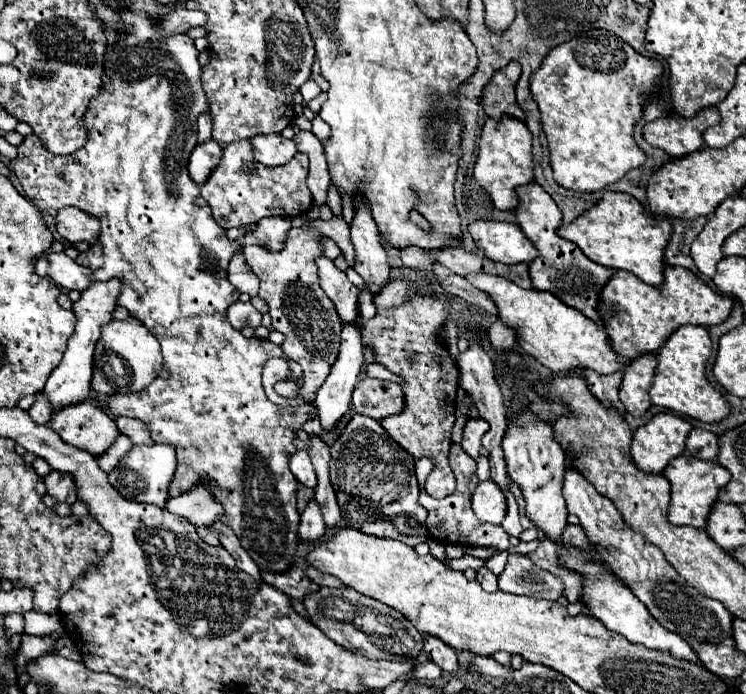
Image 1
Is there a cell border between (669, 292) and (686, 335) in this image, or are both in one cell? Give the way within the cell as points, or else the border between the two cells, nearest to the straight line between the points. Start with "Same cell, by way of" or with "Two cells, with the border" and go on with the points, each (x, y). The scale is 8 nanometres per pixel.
Two cells, with the border (656, 354), (669, 339), (669, 336), (681, 326), (695, 325), (708, 327)

